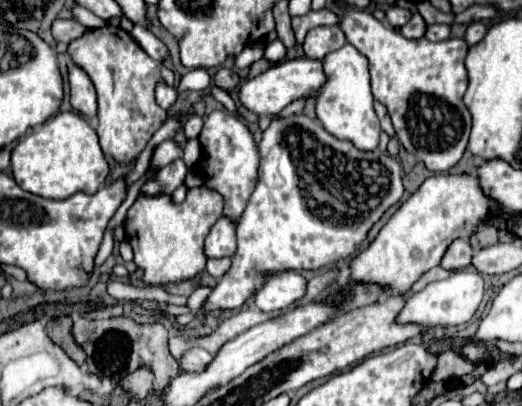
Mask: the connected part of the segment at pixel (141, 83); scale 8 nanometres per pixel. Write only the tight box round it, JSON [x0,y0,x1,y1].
[68,26,174,162]

